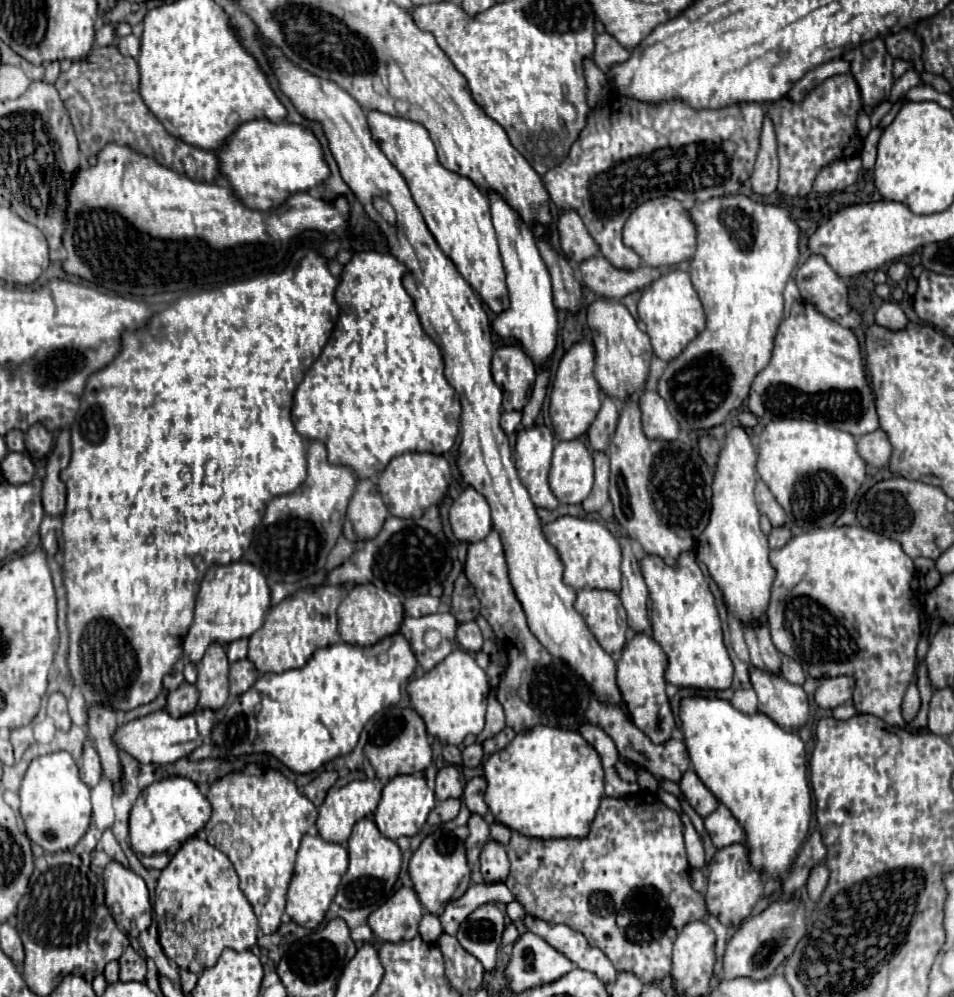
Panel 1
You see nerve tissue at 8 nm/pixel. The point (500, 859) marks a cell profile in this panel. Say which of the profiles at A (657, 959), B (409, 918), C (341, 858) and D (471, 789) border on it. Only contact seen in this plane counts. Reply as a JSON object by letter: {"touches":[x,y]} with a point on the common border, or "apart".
{"A":{"touches":[509,863]},"B":"apart","C":"apart","D":"apart"}

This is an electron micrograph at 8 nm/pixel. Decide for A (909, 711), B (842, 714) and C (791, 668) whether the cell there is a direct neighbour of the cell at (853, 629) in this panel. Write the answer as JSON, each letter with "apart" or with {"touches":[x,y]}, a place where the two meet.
{"A":{"touches":[902,700]},"B":{"touches":[855,707]},"C":{"touches":[797,662]}}

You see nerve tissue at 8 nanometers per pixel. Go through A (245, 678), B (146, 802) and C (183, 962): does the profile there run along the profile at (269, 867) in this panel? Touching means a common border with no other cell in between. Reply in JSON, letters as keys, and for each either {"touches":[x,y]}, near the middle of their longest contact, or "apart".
{"A":"apart","B":{"touches":[211,810]},"C":{"touches":[238,879]}}

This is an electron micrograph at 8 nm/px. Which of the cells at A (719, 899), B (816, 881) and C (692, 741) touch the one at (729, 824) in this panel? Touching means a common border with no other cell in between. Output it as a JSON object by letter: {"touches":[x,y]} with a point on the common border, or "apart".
{"A":{"touches":[730,844]},"B":"apart","C":{"touches":[735,819]}}

